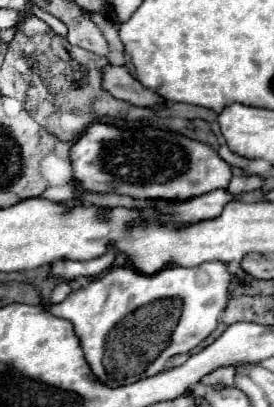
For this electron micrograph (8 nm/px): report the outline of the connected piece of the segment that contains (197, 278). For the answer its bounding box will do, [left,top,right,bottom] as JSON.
[48,261,232,387]

